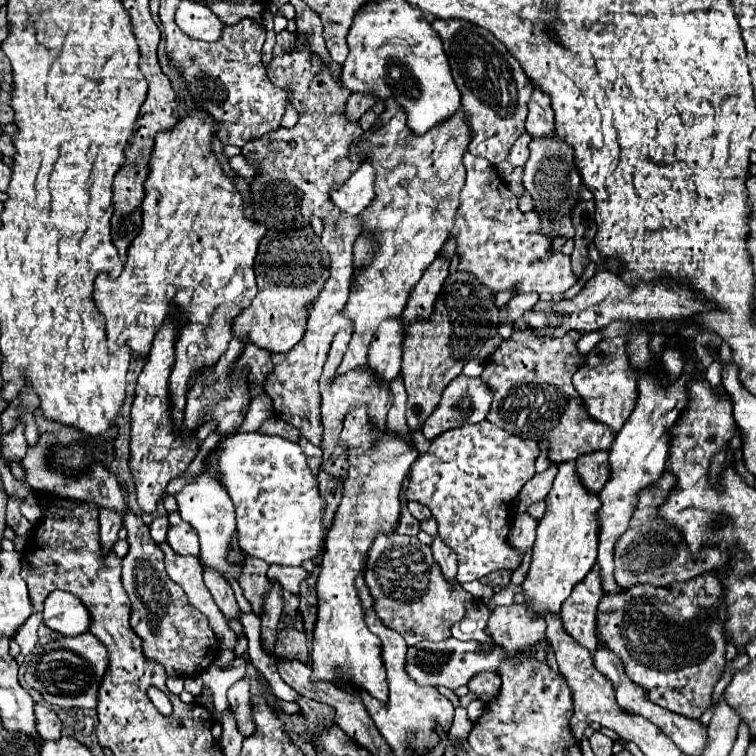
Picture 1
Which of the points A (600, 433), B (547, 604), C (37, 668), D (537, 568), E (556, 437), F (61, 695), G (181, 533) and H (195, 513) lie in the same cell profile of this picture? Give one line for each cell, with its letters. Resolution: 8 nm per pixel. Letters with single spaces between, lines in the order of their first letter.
A E
B D
C F
G
H

